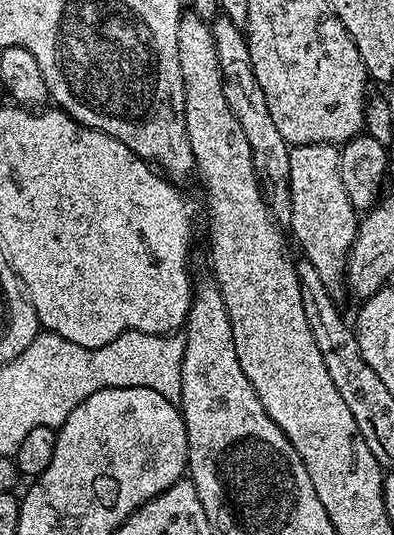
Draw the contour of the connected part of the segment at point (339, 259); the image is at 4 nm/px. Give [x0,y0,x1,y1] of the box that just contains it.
[289,142,357,288]

